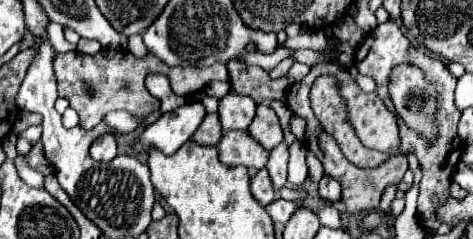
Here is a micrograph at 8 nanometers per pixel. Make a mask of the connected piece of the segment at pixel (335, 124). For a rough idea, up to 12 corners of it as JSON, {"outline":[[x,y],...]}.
{"outline":[[333,76],[316,78],[310,100],[316,118],[358,168],[389,155],[362,146],[347,119]]}

